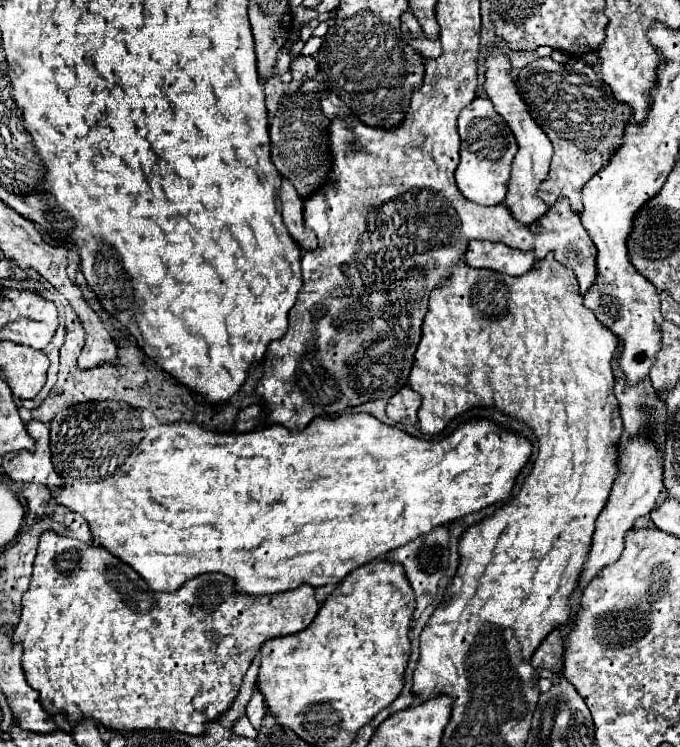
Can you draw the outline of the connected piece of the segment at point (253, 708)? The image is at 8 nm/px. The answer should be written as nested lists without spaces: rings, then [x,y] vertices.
[[[254,691],[252,699],[250,699],[250,703],[248,703],[248,711],[246,711],[246,715],[248,715],[248,719],[250,719],[250,723],[252,723],[252,727],[254,727],[256,731],[260,731],[260,727],[262,727],[264,713],[266,713],[264,699],[262,699],[260,691]]]

